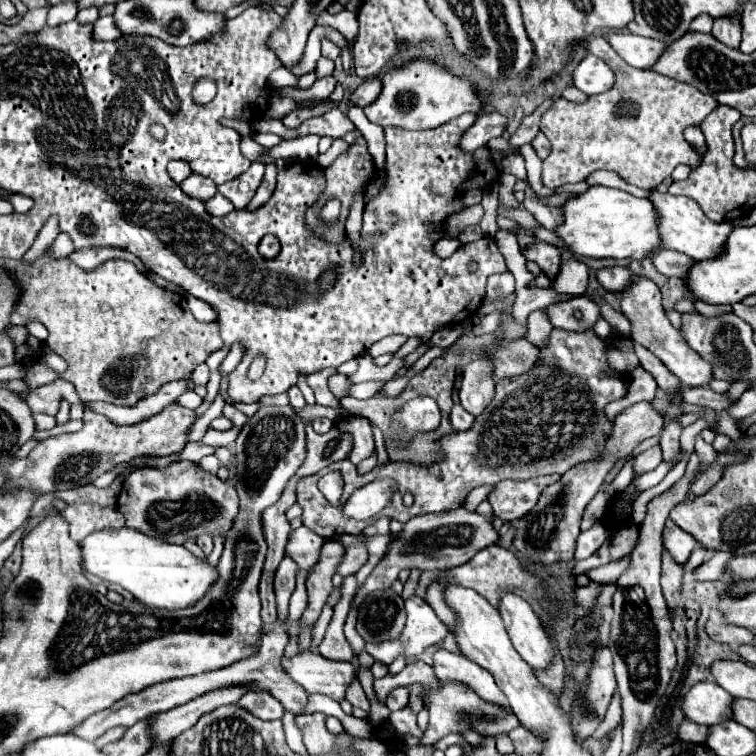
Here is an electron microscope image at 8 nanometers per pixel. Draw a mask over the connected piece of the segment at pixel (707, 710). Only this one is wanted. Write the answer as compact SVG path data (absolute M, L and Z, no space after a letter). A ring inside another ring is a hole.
M701 681L683 695L683 711L689 721L717 725L733 719L733 697L715 681Z

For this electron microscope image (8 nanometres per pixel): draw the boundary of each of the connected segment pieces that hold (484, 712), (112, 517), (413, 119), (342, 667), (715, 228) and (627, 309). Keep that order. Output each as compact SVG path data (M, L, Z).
M439 679L439 689L427 689L423 703L429 713L429 727L423 733L423 737L417 741L421 745L433 745L449 733L465 733L469 729L477 731L479 735L495 737L501 733L509 733L511 729L521 725L519 719L511 711L505 711L503 707L497 707L497 705L481 699L477 693L473 693L473 689L465 687L463 683L441 683L441 679Z
M97 503L67 505L61 515L69 521L71 539L77 543L95 529L125 525L125 517L117 507L97 507Z
M415 61L407 67L393 69L381 77L381 83L383 89L377 101L363 109L367 119L381 127L393 125L401 129L435 129L449 119L459 117L461 113L477 113L481 109L481 101L475 95L473 83L451 75L433 63Z
M301 651L291 661L283 659L283 669L309 695L325 693L335 701L343 701L349 685L357 679L357 667L353 663L329 661L313 651Z
M651 191L649 193L649 201L653 203L657 217L659 217L659 235L661 235L661 245L665 249L675 249L681 251L689 257L693 257L695 261L699 259L711 259L713 255L719 255L727 235L731 233L731 223L713 223L709 221L701 207L697 203L693 203L693 199L689 197L677 197L671 193L659 193L659 191Z
M635 277L635 281L631 281L631 285L623 289L621 311L631 321L631 339L635 343L647 347L673 375L677 375L681 379L681 383L685 383L687 387L699 387L699 385L705 385L711 381L711 365L705 359L701 359L685 343L681 331L677 331L669 323L667 313L661 303L661 291L651 279Z

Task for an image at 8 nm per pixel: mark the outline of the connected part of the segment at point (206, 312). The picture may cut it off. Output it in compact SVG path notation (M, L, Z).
M187 295L186 299L189 301L189 309L191 309L191 313L193 313L199 321L215 321L217 313L213 311L211 305L207 305L205 301L201 301L201 299L193 297L193 295Z

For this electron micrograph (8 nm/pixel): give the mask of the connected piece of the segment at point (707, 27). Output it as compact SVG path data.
M699 15L699 17L691 23L691 31L711 33L711 25L713 25L713 19L709 19L709 15Z

